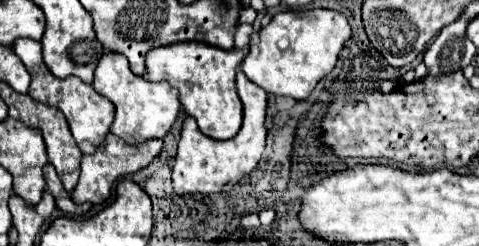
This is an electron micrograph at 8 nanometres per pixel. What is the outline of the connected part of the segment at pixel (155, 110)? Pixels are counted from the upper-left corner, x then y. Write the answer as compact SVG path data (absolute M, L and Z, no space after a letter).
M107 52L101 56L93 84L97 94L109 98L115 104L115 120L111 132L127 144L141 144L151 138L163 138L173 126L179 112L179 92L167 82L149 82L129 70L129 62L119 52Z

